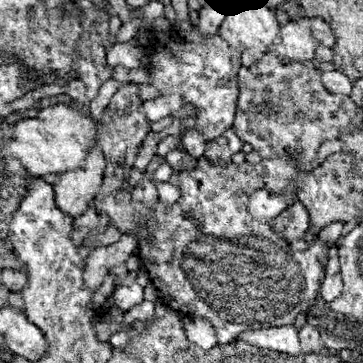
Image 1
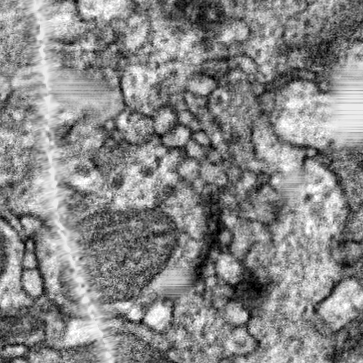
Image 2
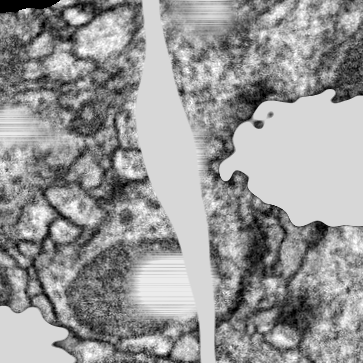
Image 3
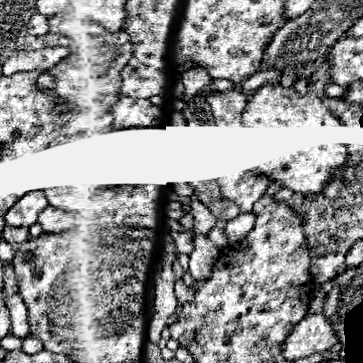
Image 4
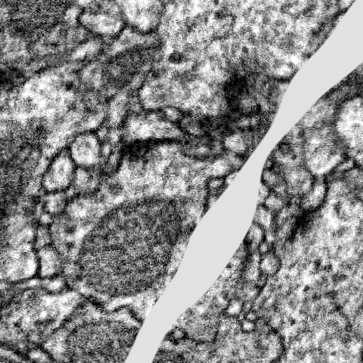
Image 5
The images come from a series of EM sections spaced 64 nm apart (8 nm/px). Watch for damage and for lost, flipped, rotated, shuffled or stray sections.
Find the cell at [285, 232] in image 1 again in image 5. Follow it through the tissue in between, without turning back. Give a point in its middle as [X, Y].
[85, 180]

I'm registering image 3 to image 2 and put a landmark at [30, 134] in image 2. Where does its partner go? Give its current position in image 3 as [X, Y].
[20, 162]

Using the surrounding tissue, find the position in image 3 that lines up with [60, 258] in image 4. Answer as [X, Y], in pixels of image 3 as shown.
[80, 262]

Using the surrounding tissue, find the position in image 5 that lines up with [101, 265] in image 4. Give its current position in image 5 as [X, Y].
[133, 238]

